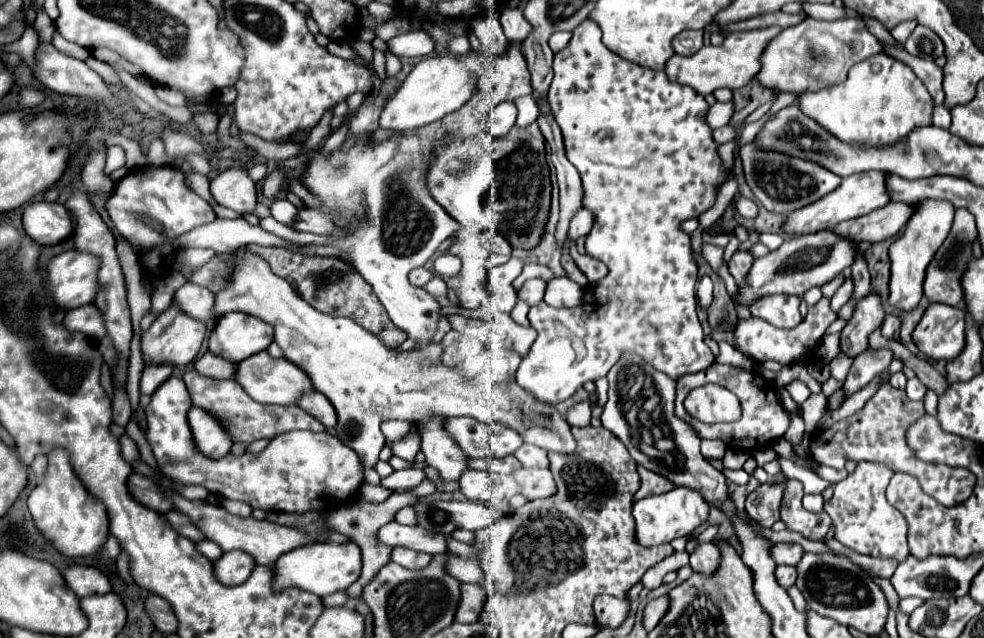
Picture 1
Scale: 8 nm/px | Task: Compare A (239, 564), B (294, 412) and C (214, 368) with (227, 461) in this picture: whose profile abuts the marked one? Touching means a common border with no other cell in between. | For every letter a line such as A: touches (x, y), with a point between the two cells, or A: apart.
A: apart
B: touches (299, 429)
C: apart

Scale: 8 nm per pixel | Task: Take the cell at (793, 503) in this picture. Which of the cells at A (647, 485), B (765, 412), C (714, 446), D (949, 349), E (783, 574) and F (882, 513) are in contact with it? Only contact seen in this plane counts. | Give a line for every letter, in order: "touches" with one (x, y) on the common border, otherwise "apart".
A: apart
B: apart
C: apart
D: apart
E: apart
F: touches (828, 516)

